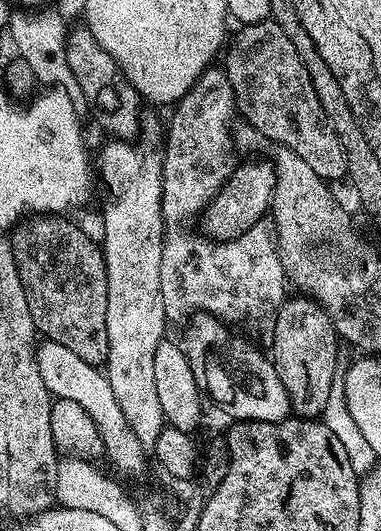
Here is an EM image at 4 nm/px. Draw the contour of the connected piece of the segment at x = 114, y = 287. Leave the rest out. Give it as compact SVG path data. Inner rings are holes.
M146 114L141 120L141 130L136 139L132 141L109 141L109 144L101 151L101 175L99 177L105 181L105 187L109 190L109 195L113 200L105 207L105 216L101 219L101 227L105 230L105 236L100 236L99 243L105 253L105 268L107 269L107 361L104 366L107 368L107 376L110 381L111 390L115 393L115 398L119 403L119 408L126 417L126 424L131 427L132 433L139 439L143 447L153 449L156 439L162 430L167 426L163 415L163 408L159 405L158 390L155 389L155 349L159 343L166 338L165 327L165 306L163 305L163 293L161 292L161 282L159 281L159 265L163 257L163 245L165 244L165 222L161 212L161 194L163 193L163 161L165 160L165 133L166 128L156 119L155 116Z

